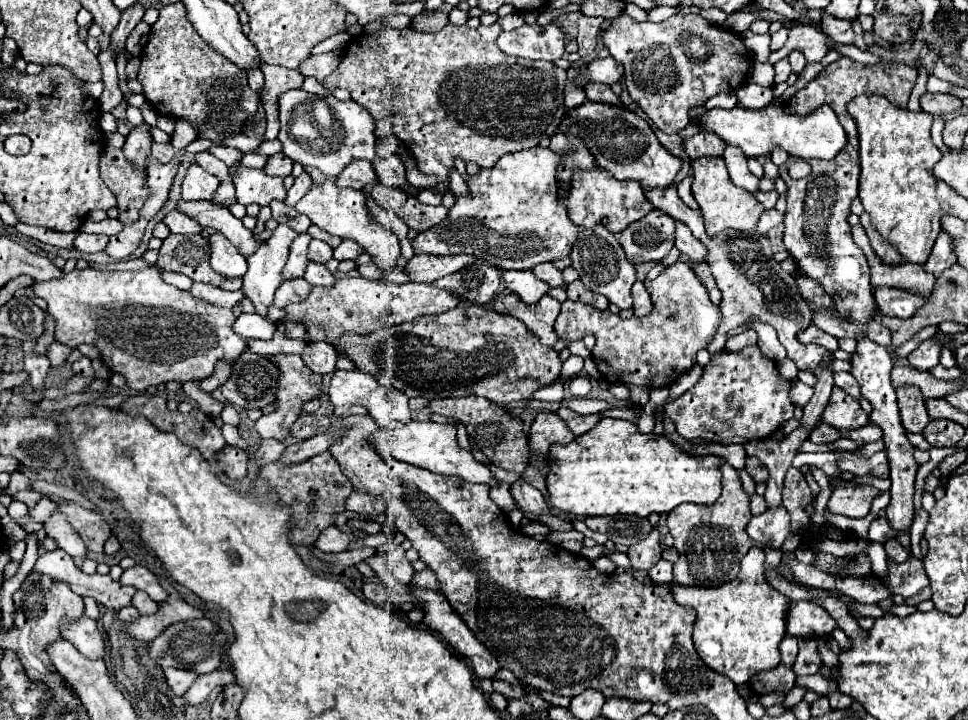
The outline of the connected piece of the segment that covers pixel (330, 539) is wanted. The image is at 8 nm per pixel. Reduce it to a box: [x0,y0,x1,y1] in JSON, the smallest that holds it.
[314,527,354,553]

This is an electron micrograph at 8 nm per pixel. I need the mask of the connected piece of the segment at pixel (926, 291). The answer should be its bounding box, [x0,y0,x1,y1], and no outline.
[852,225,936,297]

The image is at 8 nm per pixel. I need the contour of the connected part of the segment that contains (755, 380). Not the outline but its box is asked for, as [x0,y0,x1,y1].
[664,345,794,443]

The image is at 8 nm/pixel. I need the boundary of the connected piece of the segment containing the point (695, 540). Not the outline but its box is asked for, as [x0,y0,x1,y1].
[668,463,758,587]

